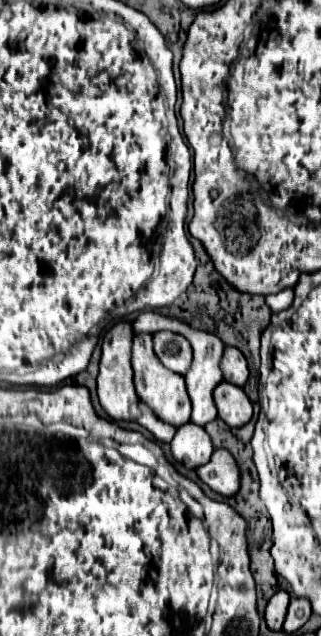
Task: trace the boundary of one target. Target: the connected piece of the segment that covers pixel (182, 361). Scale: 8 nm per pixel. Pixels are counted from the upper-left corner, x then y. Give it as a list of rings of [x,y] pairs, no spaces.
[[[156,332],[152,334],[154,352],[158,360],[176,374],[186,374],[192,362],[192,350],[186,338],[174,332]]]

